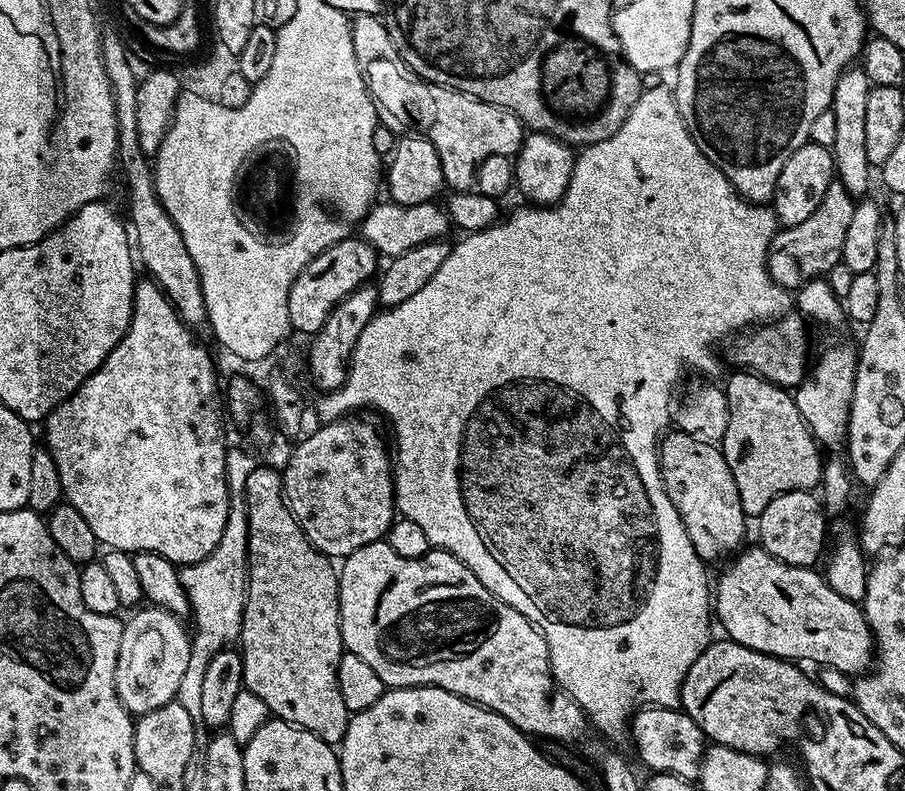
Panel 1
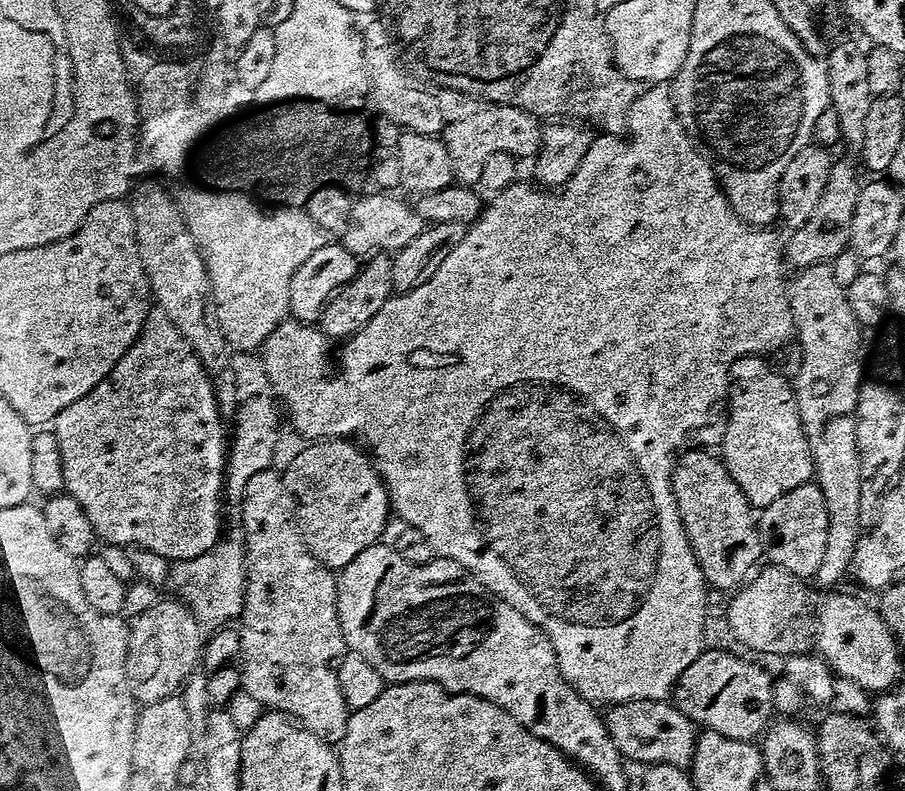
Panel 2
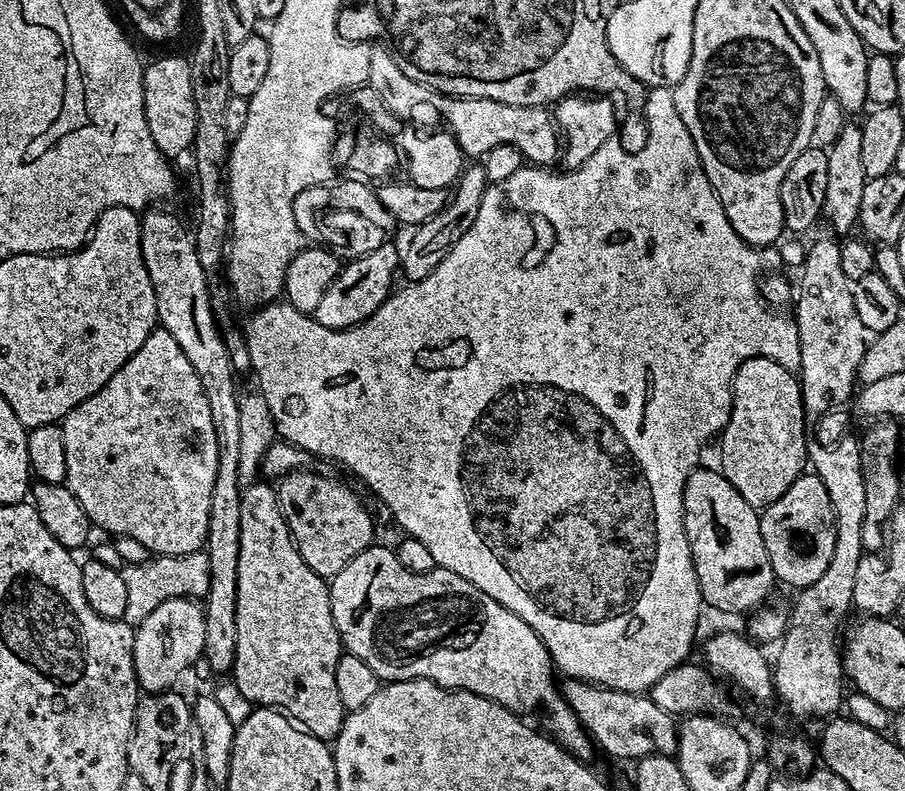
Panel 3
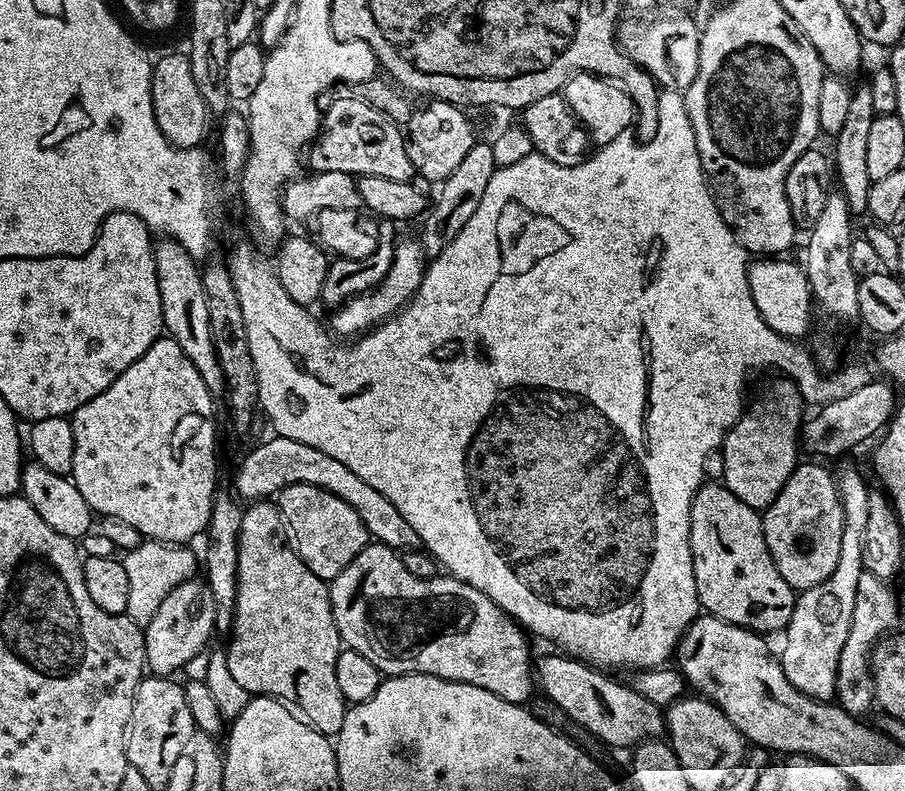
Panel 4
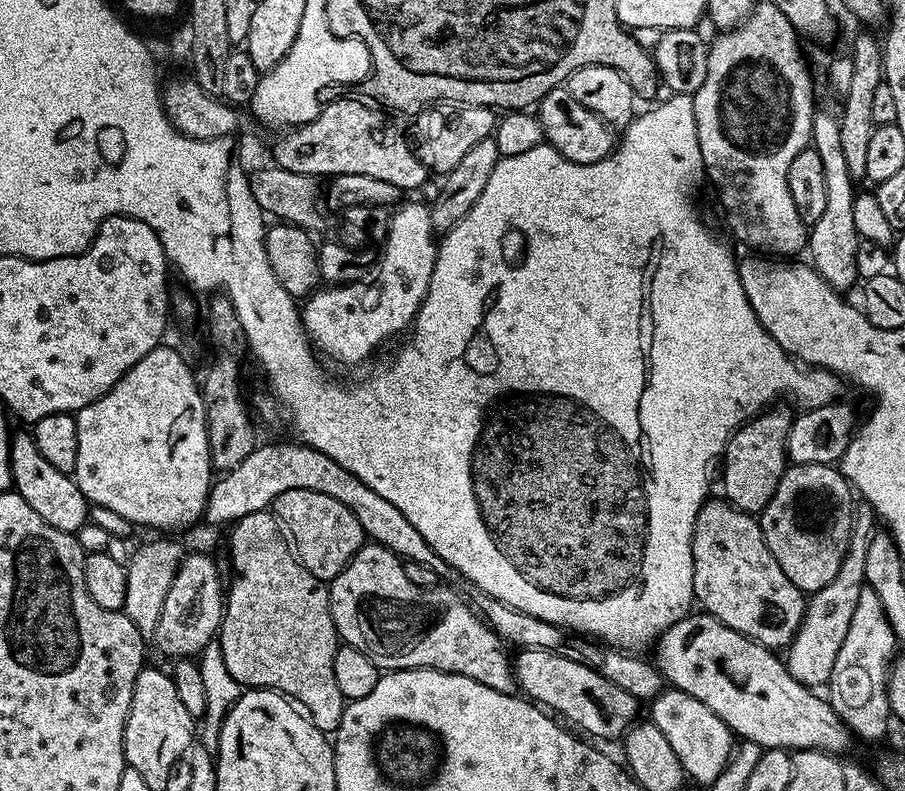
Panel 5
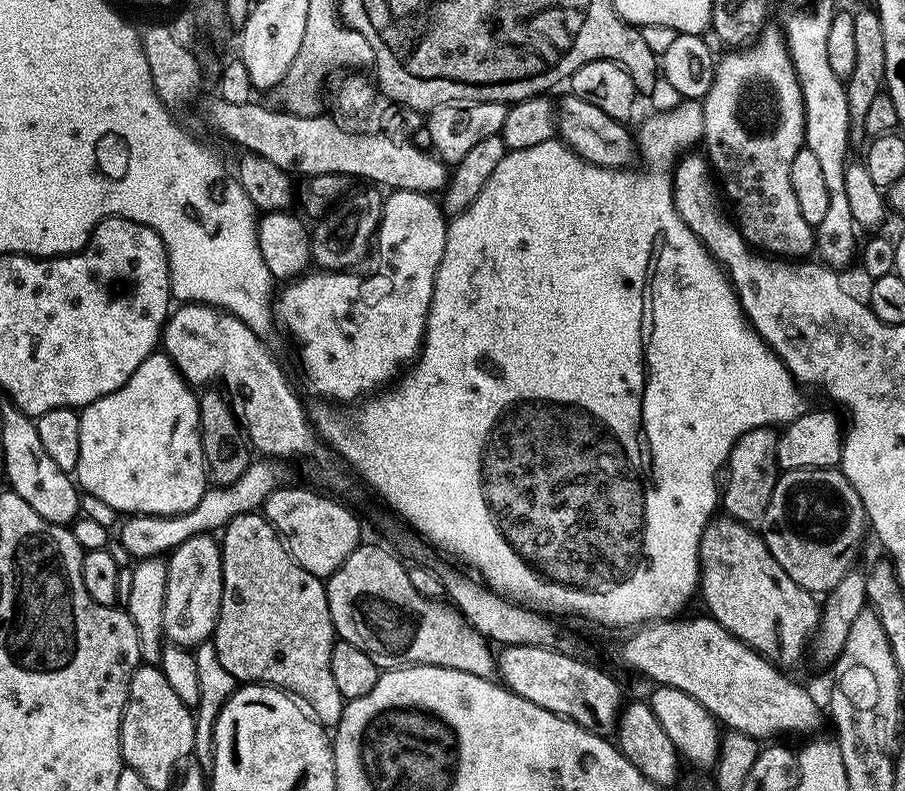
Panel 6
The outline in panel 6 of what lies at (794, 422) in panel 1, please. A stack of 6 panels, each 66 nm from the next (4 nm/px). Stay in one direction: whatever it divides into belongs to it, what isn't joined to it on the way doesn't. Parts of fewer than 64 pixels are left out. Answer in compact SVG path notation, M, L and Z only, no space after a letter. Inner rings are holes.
M755 428L738 438L733 446L732 453L728 455L726 473L728 472L728 489L722 492L722 508L733 520L756 522L763 517L766 506L770 506L770 494L774 494L778 465L776 462L776 442L778 436L772 428Z

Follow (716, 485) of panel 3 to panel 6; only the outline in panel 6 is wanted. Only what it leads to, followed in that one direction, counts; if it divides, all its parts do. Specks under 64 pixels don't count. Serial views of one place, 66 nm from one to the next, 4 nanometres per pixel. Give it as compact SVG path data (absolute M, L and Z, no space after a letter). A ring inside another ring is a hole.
M727 514L717 515L708 521L700 539L700 583L699 595L704 595L707 615L718 621L731 634L740 639L743 644L749 644L761 656L767 656L777 665L796 664L805 658L816 628L820 625L820 609L817 597L808 592L770 554L764 545L764 537L755 527L745 521L733 520Z

